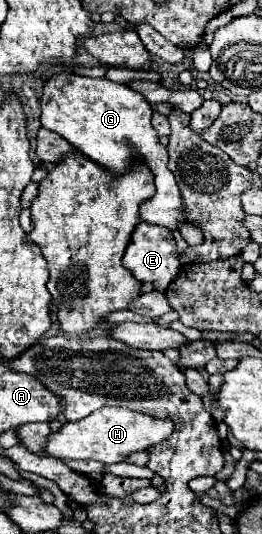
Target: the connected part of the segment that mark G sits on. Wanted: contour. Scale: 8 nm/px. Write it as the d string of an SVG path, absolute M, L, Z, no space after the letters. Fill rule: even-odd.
M57 74L45 82L41 98L41 126L57 132L71 142L89 160L101 164L109 174L121 176L131 170L135 160L147 164L155 176L155 196L143 202L141 220L149 224L163 224L171 230L179 230L181 222L191 222L185 214L185 202L177 188L175 176L169 170L167 148L159 142L157 132L151 126L151 104L127 84L117 84L107 78L87 78Z

